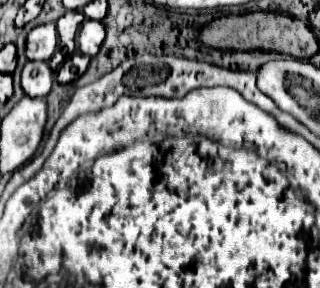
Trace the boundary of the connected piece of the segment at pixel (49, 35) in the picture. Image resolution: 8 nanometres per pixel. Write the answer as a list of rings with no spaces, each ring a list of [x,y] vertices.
[[[54,23],[38,25],[28,33],[26,57],[28,61],[50,61],[58,45],[58,31]]]

